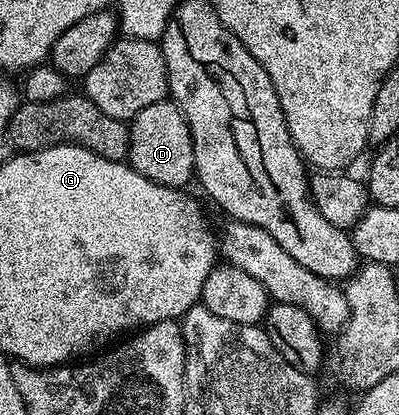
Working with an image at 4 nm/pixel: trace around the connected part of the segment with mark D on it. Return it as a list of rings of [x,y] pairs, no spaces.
[[[172,101],[147,105],[129,123],[129,157],[130,167],[143,177],[155,181],[164,187],[184,188],[188,179],[194,178],[195,145],[187,117],[177,104]]]

